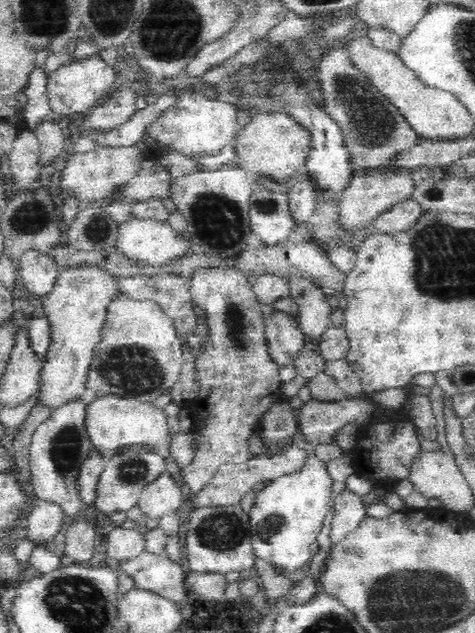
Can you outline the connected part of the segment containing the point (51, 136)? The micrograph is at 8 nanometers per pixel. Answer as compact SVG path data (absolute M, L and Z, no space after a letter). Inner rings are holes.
M44 116L42 120L38 120L33 132L41 145L41 163L48 166L62 152L63 143L67 137L67 133L64 131L64 123L58 122L56 118Z

